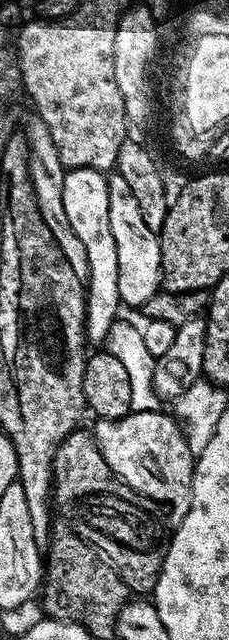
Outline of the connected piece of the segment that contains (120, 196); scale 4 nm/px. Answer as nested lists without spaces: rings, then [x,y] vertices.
[[[112,173],[108,177],[109,184],[109,228],[113,228],[113,236],[117,244],[117,288],[119,300],[124,307],[141,308],[149,296],[153,296],[161,288],[161,248],[159,235],[145,225],[141,216],[141,207],[129,189],[129,183],[119,174]]]

